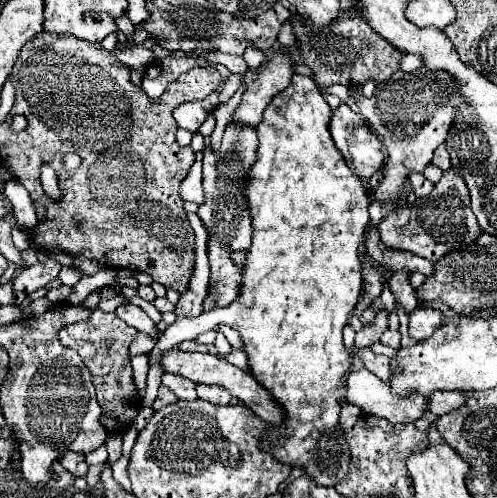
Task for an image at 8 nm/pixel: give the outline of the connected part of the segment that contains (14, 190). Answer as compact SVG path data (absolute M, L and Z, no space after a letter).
M9 180L5 184L5 196L13 204L15 218L17 218L17 228L19 230L33 228L35 222L37 222L37 214L35 214L35 206L33 206L33 200L31 200L29 192L19 182Z

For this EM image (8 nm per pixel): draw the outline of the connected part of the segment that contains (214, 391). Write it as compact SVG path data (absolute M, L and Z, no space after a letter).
M197 384L197 396L201 400L213 402L213 404L229 404L231 402L231 394L229 390L225 390L223 386L207 386L207 384Z

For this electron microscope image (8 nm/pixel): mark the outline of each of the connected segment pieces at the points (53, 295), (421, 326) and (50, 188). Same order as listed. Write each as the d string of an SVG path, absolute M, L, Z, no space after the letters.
M62 284L59 288L51 289L47 293L47 299L53 304L66 300L72 292L72 287Z
M417 308L409 316L409 334L417 342L429 338L439 326L441 326L441 312L439 310Z
M41 166L41 184L45 188L45 194L49 194L51 198L61 196L61 190L57 188L57 174L51 166Z

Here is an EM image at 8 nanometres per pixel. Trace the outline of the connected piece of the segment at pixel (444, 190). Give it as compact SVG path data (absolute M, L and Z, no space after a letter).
M457 168L447 170L429 196L417 198L413 204L399 202L397 208L393 208L379 224L379 236L387 248L407 250L431 262L437 262L437 258L449 250L469 246L475 242L477 234L481 234L481 228L475 214L471 212L469 190Z

